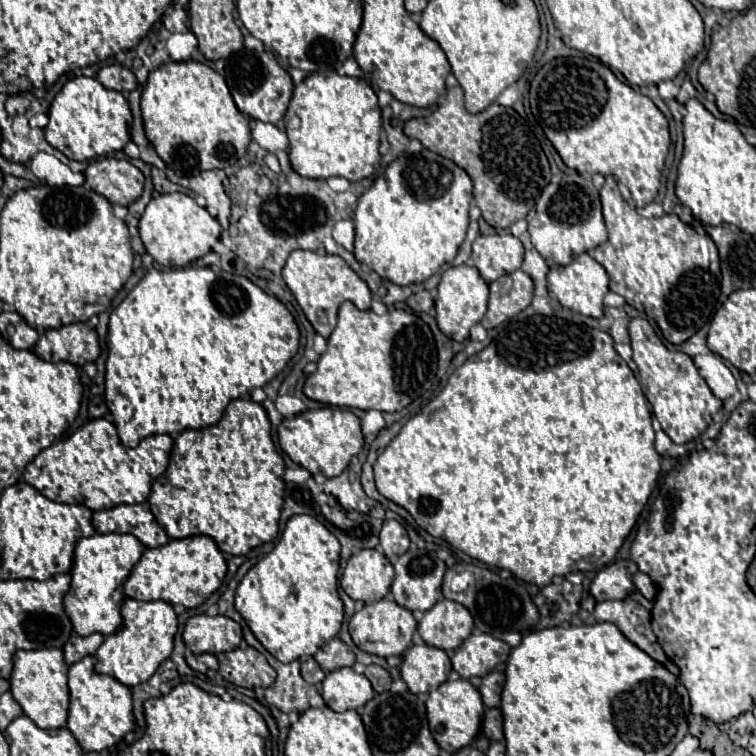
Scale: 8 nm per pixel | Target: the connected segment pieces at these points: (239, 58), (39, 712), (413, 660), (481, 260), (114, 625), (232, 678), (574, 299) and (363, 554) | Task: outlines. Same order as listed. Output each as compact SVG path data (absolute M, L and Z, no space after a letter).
M246 48L226 60L226 82L240 112L270 124L278 124L284 118L294 90L290 74L278 64L272 52L254 52Z
M58 648L42 650L18 650L14 654L14 670L10 676L10 692L22 706L24 714L36 722L40 728L62 728L66 726L70 692L68 692L68 666L64 664L64 654Z
M420 644L408 648L400 672L410 692L420 694L436 690L436 686L440 686L448 678L450 668L452 664L444 650Z
M512 234L478 236L472 246L472 260L482 278L486 282L494 282L520 268L524 260L524 246Z
M94 534L82 538L74 550L74 568L70 592L64 598L64 608L72 618L72 626L78 634L112 634L122 626L120 608L124 602L122 584L140 560L144 544L132 534Z
M252 646L224 652L218 656L218 662L222 678L242 688L268 688L276 680L276 670Z
M580 254L574 258L572 264L568 266L552 266L548 272L548 290L558 298L558 302L564 308L570 308L572 312L578 312L582 316L590 318L602 318L604 316L604 296L610 292L608 288L610 278L606 270L590 256L590 254Z
M364 548L348 560L340 586L352 600L376 602L388 596L392 580L394 568L390 560L378 550Z

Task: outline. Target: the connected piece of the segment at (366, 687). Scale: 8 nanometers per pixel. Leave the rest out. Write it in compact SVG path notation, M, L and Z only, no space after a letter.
M352 668L334 670L326 674L322 682L322 698L336 712L360 708L372 696L374 696L374 690L370 680L364 674L356 674Z

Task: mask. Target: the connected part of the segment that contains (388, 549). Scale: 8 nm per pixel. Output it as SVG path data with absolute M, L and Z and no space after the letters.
M386 520L380 530L380 546L388 558L404 554L410 546L406 528L398 520Z

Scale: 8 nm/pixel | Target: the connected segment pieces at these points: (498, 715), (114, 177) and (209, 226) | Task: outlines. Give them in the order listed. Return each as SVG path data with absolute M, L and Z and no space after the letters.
M488 708L484 714L484 724L482 724L482 732L488 740L492 742L502 742L504 740L504 728L502 728L504 720L502 720L502 710L500 708Z
M96 158L84 174L86 184L112 204L130 206L144 190L144 174L128 160Z
M174 192L174 194L160 194L158 198L152 198L150 204L146 206L140 224L140 238L146 246L146 252L162 266L170 268L182 268L188 266L190 262L202 258L212 250L216 240L222 234L220 222L210 216L210 212L202 206L196 204L194 198Z

